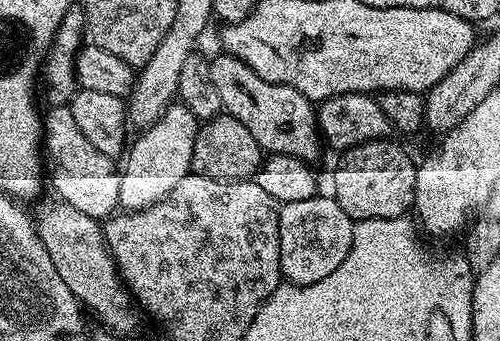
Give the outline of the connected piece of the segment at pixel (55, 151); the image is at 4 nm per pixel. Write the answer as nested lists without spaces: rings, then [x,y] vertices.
[[[55,105],[44,113],[44,169],[48,174],[48,185],[55,189],[64,203],[84,211],[84,215],[106,219],[119,208],[120,179],[122,178],[115,158],[96,151],[92,143],[76,127],[75,116],[69,105]]]

